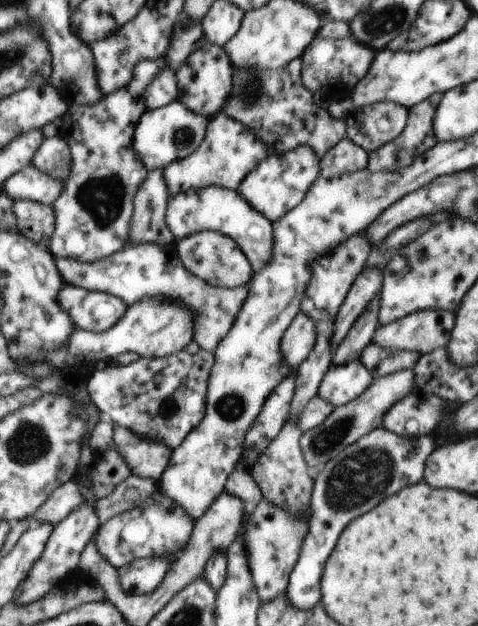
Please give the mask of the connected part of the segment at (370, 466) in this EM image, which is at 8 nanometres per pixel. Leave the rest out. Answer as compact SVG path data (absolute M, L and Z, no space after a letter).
M378 426L324 463L313 479L309 502L312 524L307 524L308 540L303 540L304 548L299 550L300 564L296 564L292 580L287 580L288 592L284 592L293 607L308 610L320 604L321 574L338 535L352 519L370 511L387 496L420 482L426 460L435 447L433 435L404 437Z

